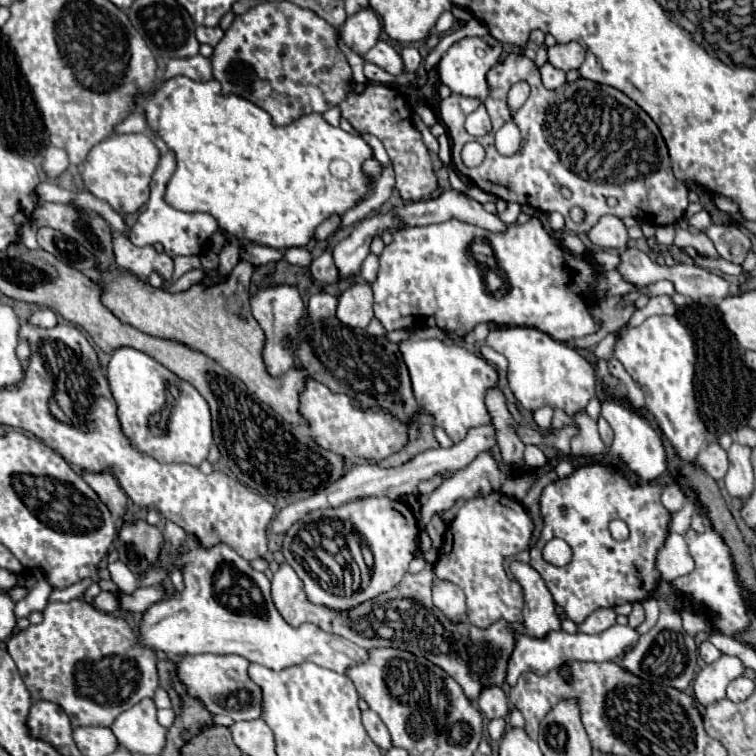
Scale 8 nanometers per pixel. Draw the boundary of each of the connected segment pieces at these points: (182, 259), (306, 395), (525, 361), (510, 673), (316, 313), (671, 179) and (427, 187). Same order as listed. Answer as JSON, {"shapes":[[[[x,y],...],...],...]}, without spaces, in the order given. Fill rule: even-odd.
{"shapes":[[[[178,256],[173,258],[174,273],[171,280],[162,278],[163,285],[169,288],[174,284],[182,275],[192,269],[201,268],[201,261],[198,256]]],[[[307,378],[305,390],[301,394],[301,414],[309,420],[309,430],[319,446],[343,454],[347,468],[355,464],[377,464],[379,460],[399,452],[407,444],[407,426],[395,422],[391,414],[383,408],[355,410],[345,394],[331,394],[327,386]]],[[[493,328],[485,338],[485,344],[491,346],[495,352],[503,354],[509,362],[507,382],[511,392],[515,394],[517,402],[535,412],[543,406],[553,410],[563,410],[567,416],[577,414],[583,410],[589,400],[595,396],[595,388],[599,382],[609,386],[607,390],[619,398],[627,398],[623,392],[621,382],[611,376],[609,366],[605,360],[599,360],[595,366],[589,364],[573,346],[553,340],[549,334],[543,334],[535,328]]],[[[611,626],[601,634],[567,634],[567,632],[549,632],[543,640],[537,638],[529,638],[529,636],[519,636],[515,650],[511,654],[511,662],[509,662],[509,670],[507,670],[507,684],[515,686],[517,678],[523,672],[535,672],[539,676],[545,676],[547,672],[559,668],[565,662],[571,660],[579,660],[579,662],[603,662],[603,660],[617,660],[619,656],[623,656],[625,650],[629,650],[631,646],[635,646],[639,640],[639,632],[635,628],[629,626]]],[[[319,292],[311,296],[307,304],[307,314],[311,314],[311,318],[327,318],[329,314],[335,314],[335,308],[337,308],[337,298],[327,292]]],[[[509,54],[489,70],[487,82],[491,86],[491,94],[483,104],[493,128],[483,138],[471,136],[465,130],[465,118],[477,110],[479,100],[451,94],[439,104],[443,124],[453,140],[453,164],[481,190],[495,194],[505,202],[529,202],[529,206],[543,212],[561,212],[565,216],[565,228],[577,234],[589,232],[605,214],[613,214],[617,218],[633,216],[635,220],[649,222],[653,226],[673,224],[683,218],[687,210],[687,188],[673,176],[669,152],[659,128],[629,96],[613,86],[603,86],[585,78],[583,82],[575,82],[583,84],[583,88],[571,88],[565,84],[559,90],[547,90],[541,84],[539,68],[523,54]],[[519,80],[529,82],[531,96],[521,110],[511,116],[507,108],[507,92]],[[507,120],[513,120],[523,136],[519,152],[511,158],[501,156],[493,142],[495,132]],[[471,140],[477,140],[485,148],[485,160],[475,168],[467,168],[461,162],[461,148]],[[563,186],[571,190],[569,200],[561,194]],[[609,196],[617,198],[619,204],[615,208],[607,204]],[[573,206],[585,210],[585,222],[571,222],[569,210]]],[[[371,84],[365,88],[363,94],[349,94],[341,106],[343,118],[351,122],[357,132],[371,134],[379,138],[389,154],[389,160],[395,170],[395,188],[399,190],[405,202],[415,202],[421,198],[431,196],[437,190],[437,176],[431,168],[429,152],[423,144],[421,132],[411,122],[411,108],[405,98],[391,86]]]]}

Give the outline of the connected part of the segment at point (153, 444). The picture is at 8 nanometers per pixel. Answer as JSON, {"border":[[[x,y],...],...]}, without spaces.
{"border":[[[135,348],[111,354],[107,378],[119,406],[119,420],[133,444],[157,462],[187,462],[199,466],[211,448],[211,412],[205,398],[185,380]]]}

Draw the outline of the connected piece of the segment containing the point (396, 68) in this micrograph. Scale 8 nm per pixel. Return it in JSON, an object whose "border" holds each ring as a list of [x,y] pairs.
{"border":[[[379,40],[363,58],[377,64],[377,66],[381,66],[381,68],[385,68],[393,76],[405,74],[405,66],[403,66],[401,56],[395,52],[395,48],[391,44],[387,44],[383,40]]]}

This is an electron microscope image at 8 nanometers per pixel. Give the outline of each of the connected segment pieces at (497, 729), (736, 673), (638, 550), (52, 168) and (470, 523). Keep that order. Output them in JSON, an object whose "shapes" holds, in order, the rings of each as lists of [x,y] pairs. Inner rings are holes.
{"shapes":[[[[495,718],[495,720],[491,720],[489,722],[489,736],[493,738],[493,740],[501,740],[501,736],[503,736],[503,732],[505,732],[505,726],[507,726],[507,722],[503,720],[503,718]]],[[[721,654],[721,658],[713,664],[707,664],[695,678],[695,698],[703,706],[725,698],[725,688],[731,680],[743,676],[745,666],[737,656]]],[[[589,464],[577,468],[569,478],[555,480],[549,486],[545,486],[541,494],[541,516],[543,516],[543,532],[537,544],[531,550],[531,566],[543,576],[549,592],[553,594],[555,604],[563,606],[567,612],[567,618],[573,622],[583,622],[593,610],[599,608],[613,608],[617,604],[625,602],[643,602],[653,596],[655,586],[659,582],[659,572],[655,568],[655,554],[663,546],[667,530],[669,530],[669,514],[659,502],[659,494],[663,492],[663,486],[659,484],[639,484],[631,486],[625,476],[621,476],[611,466],[605,464]],[[611,520],[623,520],[627,522],[631,536],[623,542],[617,542],[609,534],[609,522]],[[551,538],[563,538],[573,548],[573,560],[567,566],[547,570],[547,562],[541,558],[541,550],[545,542]]],[[[47,146],[43,150],[43,172],[47,178],[57,178],[65,168],[69,166],[67,162],[67,152],[65,150],[59,150],[57,146]]],[[[501,492],[471,498],[459,508],[455,520],[445,532],[445,542],[439,548],[439,560],[433,568],[439,578],[447,578],[461,586],[467,596],[467,618],[471,624],[487,628],[499,618],[523,622],[523,590],[519,590],[515,580],[509,580],[503,560],[525,550],[529,546],[531,532],[533,522],[525,508]]]]}

